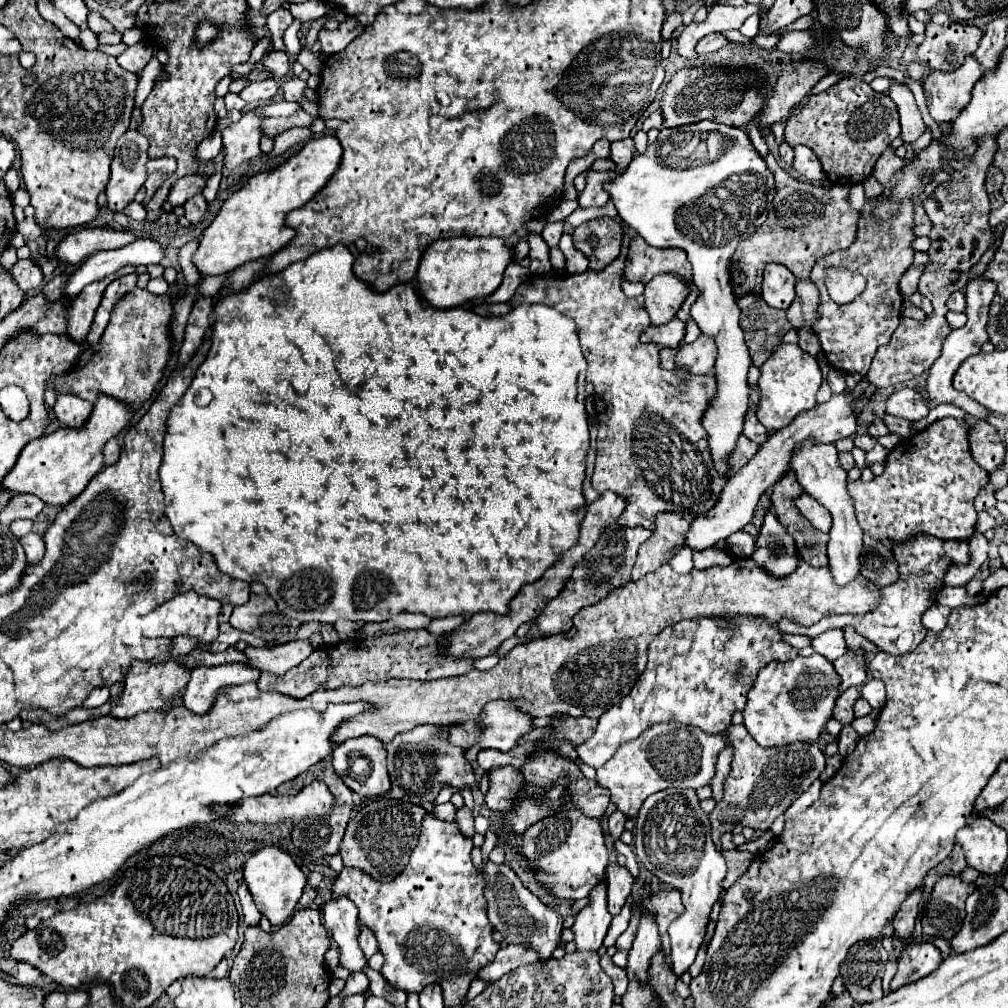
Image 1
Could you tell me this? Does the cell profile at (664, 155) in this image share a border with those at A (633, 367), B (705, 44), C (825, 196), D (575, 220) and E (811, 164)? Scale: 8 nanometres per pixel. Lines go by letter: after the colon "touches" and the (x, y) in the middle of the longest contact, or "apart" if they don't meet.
A: touches (706, 433)
B: apart
C: touches (754, 231)
D: touches (614, 208)
E: apart

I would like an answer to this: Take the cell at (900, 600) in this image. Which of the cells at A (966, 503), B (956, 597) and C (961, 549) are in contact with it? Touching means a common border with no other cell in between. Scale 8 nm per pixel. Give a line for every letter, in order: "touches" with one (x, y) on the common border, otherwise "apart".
A: touches (919, 534)
B: touches (938, 592)
C: touches (945, 554)

